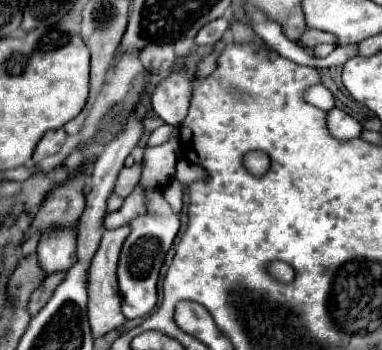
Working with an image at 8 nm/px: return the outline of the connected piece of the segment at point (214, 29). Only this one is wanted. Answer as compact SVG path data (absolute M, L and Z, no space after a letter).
M228 18L212 20L210 24L206 24L206 26L198 32L196 44L200 44L200 46L206 46L206 44L214 46L214 44L218 44L218 42L222 40L222 36L224 36L226 30L228 30Z

